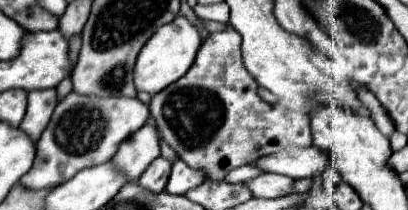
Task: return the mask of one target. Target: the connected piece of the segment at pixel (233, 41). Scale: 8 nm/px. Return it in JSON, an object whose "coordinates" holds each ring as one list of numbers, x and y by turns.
{"coordinates":[[226,27,204,39,186,75,152,97,150,113,158,123,160,135,182,161,204,169,210,181,222,181,230,169,288,145,284,111,264,103,256,89,258,83,242,63,240,35,234,27]]}

